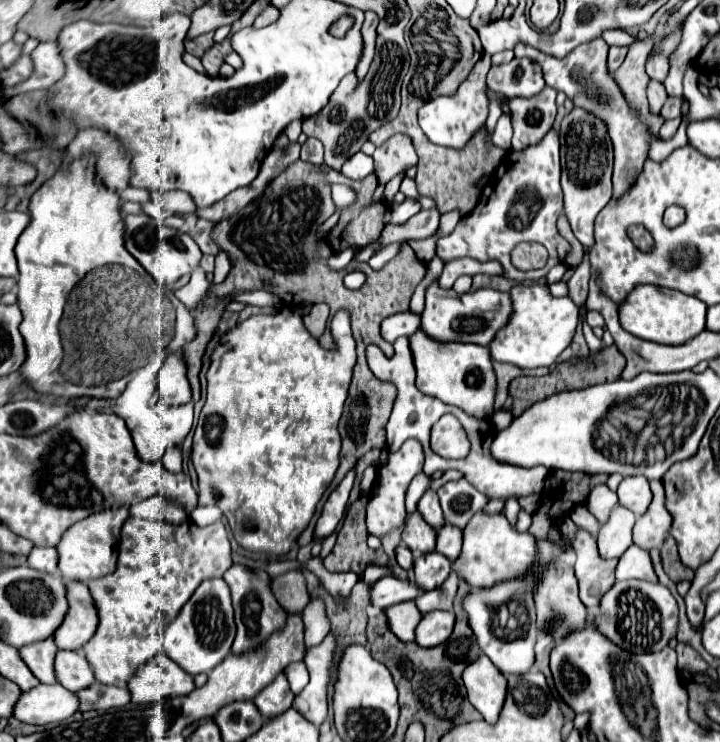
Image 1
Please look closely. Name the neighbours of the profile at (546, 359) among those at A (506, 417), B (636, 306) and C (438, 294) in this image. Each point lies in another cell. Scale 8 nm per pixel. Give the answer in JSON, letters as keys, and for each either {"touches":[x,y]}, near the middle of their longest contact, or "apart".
{"A":"apart","B":"apart","C":{"touches":[507,319]}}

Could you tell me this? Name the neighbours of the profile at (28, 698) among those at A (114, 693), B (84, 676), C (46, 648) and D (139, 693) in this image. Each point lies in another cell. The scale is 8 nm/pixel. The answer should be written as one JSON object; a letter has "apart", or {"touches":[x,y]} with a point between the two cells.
{"A":{"touches":[78,701]},"B":{"touches":[65,687]},"C":{"touches":[48,684]},"D":"apart"}

